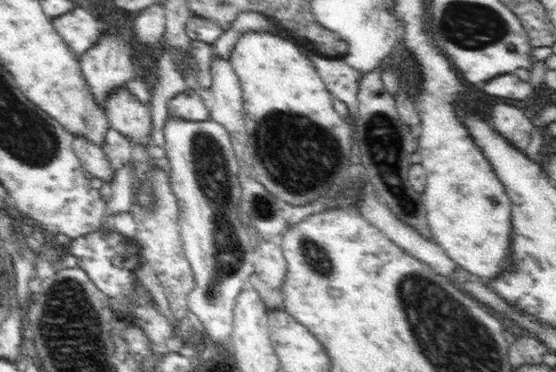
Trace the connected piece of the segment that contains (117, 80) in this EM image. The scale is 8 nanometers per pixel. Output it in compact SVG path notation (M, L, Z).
M114 32L113 34L104 34L98 38L98 41L86 50L84 55L81 55L78 59L80 62L80 68L82 68L82 74L84 74L84 80L88 82L88 88L94 96L94 103L98 104L100 108L105 109L105 101L107 97L117 87L124 86L128 81L138 77L140 69L134 67L134 59L132 59L130 48L126 44L126 40Z

